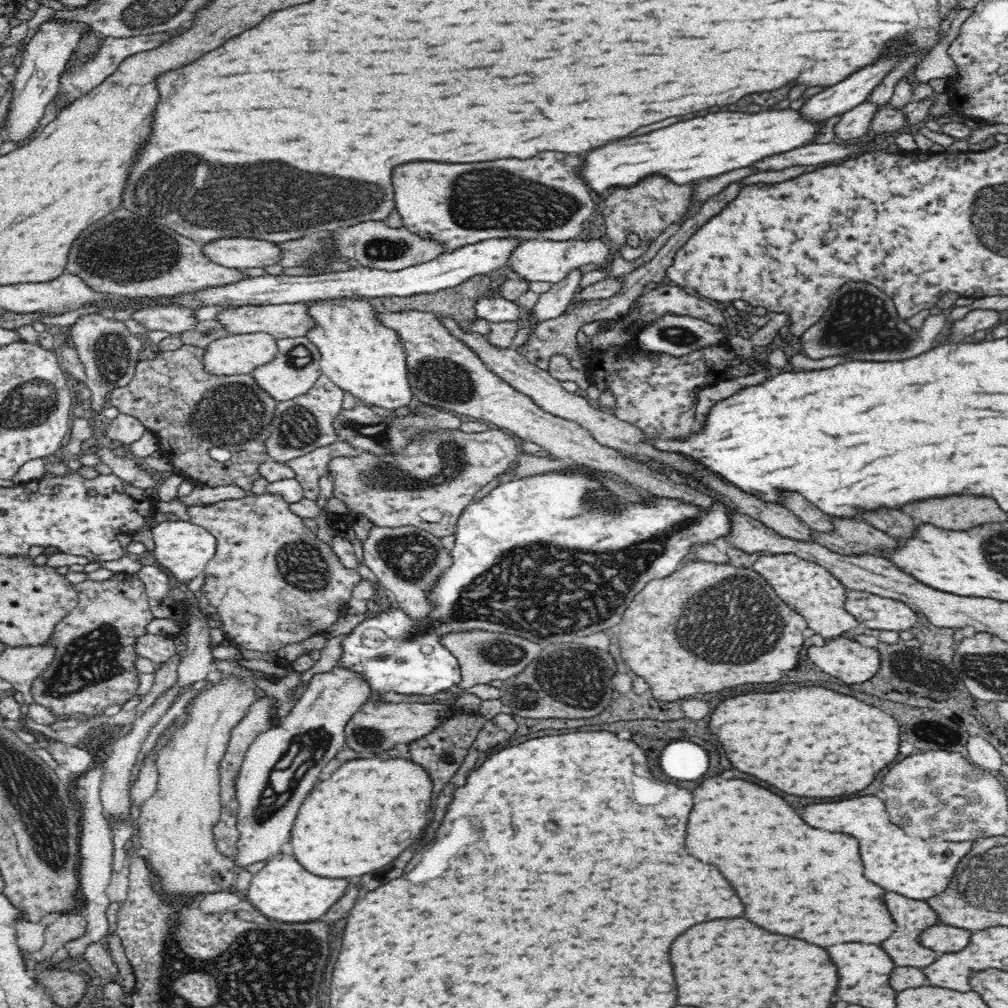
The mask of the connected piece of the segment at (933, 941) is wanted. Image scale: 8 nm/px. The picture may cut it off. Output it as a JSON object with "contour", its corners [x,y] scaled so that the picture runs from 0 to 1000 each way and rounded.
{"contour":[[[929,917],[921,923],[917,923],[917,927],[913,927],[913,937],[934,946],[954,942],[962,935],[962,931],[960,923]]]}

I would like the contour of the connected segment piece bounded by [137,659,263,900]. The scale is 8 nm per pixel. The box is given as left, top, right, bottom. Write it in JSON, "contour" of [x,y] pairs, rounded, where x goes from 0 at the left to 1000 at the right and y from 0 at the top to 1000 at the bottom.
{"contour":[[[212,654],[211,663],[221,668],[218,677],[202,681],[196,689],[184,701],[185,712],[179,720],[167,720],[172,726],[171,732],[155,748],[157,780],[147,795],[138,802],[137,824],[139,837],[145,841],[145,855],[150,865],[157,869],[160,887],[167,890],[196,892],[202,886],[215,886],[230,883],[233,877],[231,861],[233,854],[218,847],[211,828],[212,818],[218,813],[220,797],[218,792],[218,754],[224,746],[230,730],[230,721],[243,711],[249,698],[256,694],[252,683],[256,680],[260,667],[247,665],[245,662],[230,658],[232,654]]]}

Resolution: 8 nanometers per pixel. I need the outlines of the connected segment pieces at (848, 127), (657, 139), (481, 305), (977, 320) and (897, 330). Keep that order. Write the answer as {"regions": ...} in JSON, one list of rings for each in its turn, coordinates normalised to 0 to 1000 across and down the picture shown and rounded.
{"regions":[[[[859,99],[845,109],[834,113],[831,123],[827,126],[828,135],[837,141],[846,137],[852,138],[857,133],[859,134],[867,112],[873,107],[876,106]]],[[[764,109],[764,111],[752,111],[752,113],[710,111],[710,113],[700,113],[696,117],[671,121],[667,125],[649,129],[645,133],[603,141],[603,145],[599,145],[599,147],[595,145],[579,155],[579,165],[575,171],[577,171],[583,187],[593,192],[601,190],[603,187],[629,185],[631,181],[635,181],[637,177],[641,177],[645,173],[661,175],[671,183],[683,183],[690,181],[694,177],[704,177],[704,175],[712,175],[712,173],[718,173],[725,169],[744,166],[745,163],[760,157],[760,155],[774,153],[780,149],[786,149],[790,145],[798,145],[808,137],[810,127],[812,127],[812,123],[796,119],[796,115],[790,109]]],[[[495,285],[485,287],[471,301],[471,312],[488,319],[511,319],[515,318],[516,304],[511,299],[508,300],[498,296],[495,292]]],[[[982,307],[962,308],[955,316],[948,317],[940,327],[938,341],[952,339],[956,333],[966,329],[978,328],[992,321],[992,310]]],[[[841,279],[826,292],[824,303],[813,319],[803,324],[793,336],[799,351],[808,357],[839,351],[847,357],[899,357],[925,347],[938,318],[939,310],[923,313],[915,325],[908,327],[890,313],[888,302],[875,287],[857,279]]]]}

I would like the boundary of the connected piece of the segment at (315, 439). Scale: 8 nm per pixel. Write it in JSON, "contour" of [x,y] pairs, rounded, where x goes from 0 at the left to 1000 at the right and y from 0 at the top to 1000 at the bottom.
{"contour":[[[319,372],[313,381],[304,390],[290,397],[274,402],[270,421],[266,424],[267,432],[263,438],[264,448],[270,457],[286,458],[314,444],[334,438],[330,415],[337,411],[340,387],[324,373]]]}

